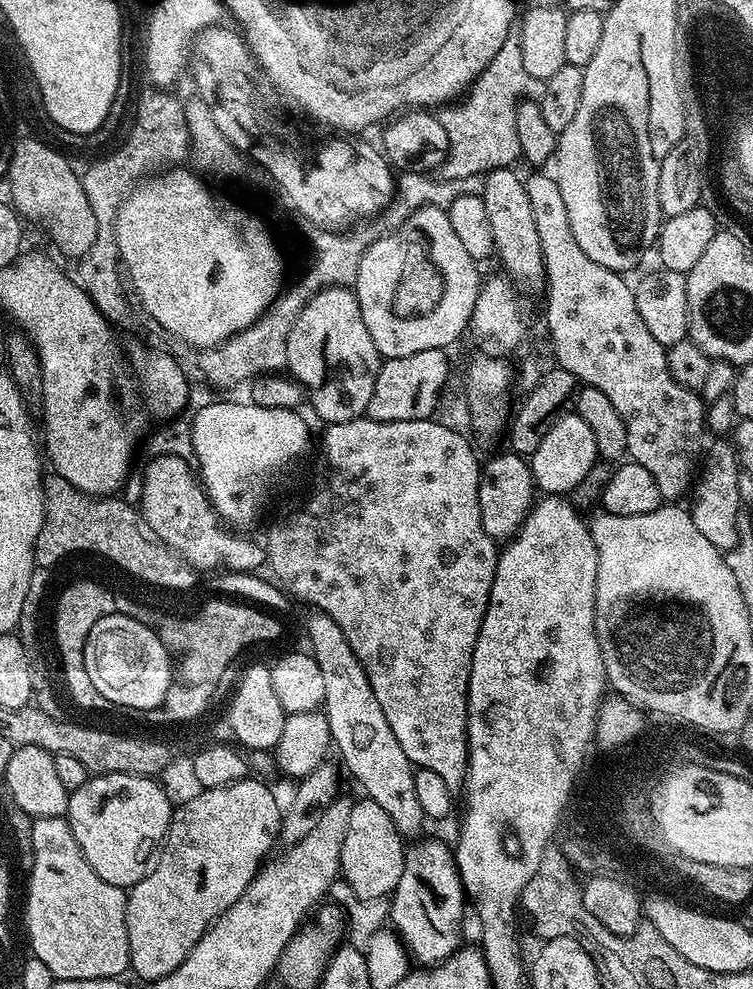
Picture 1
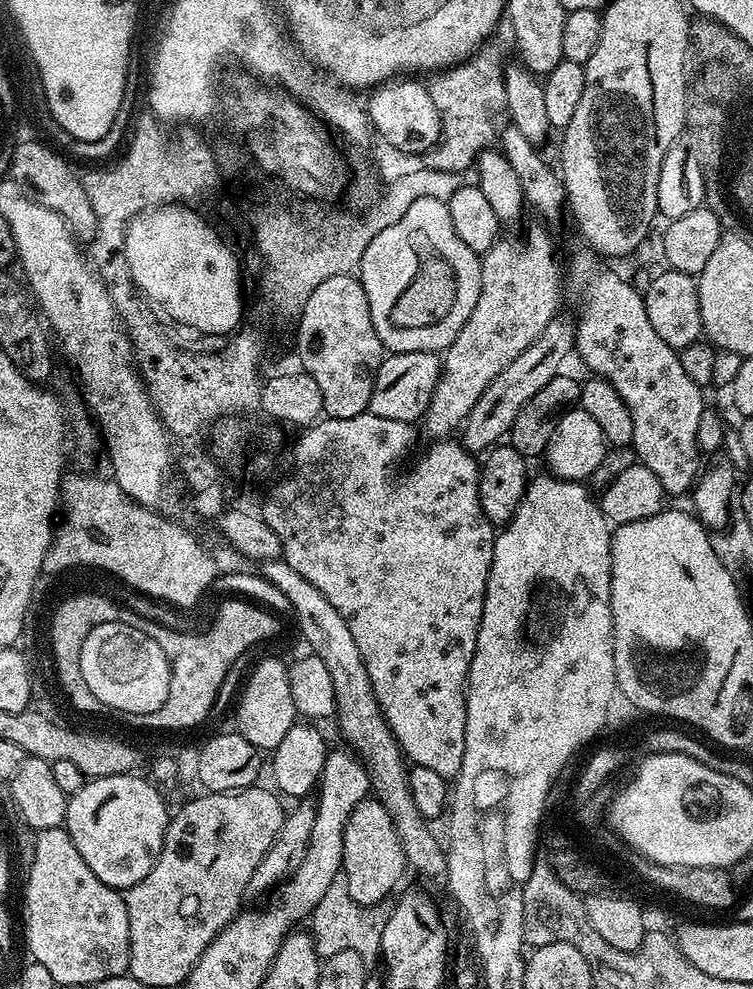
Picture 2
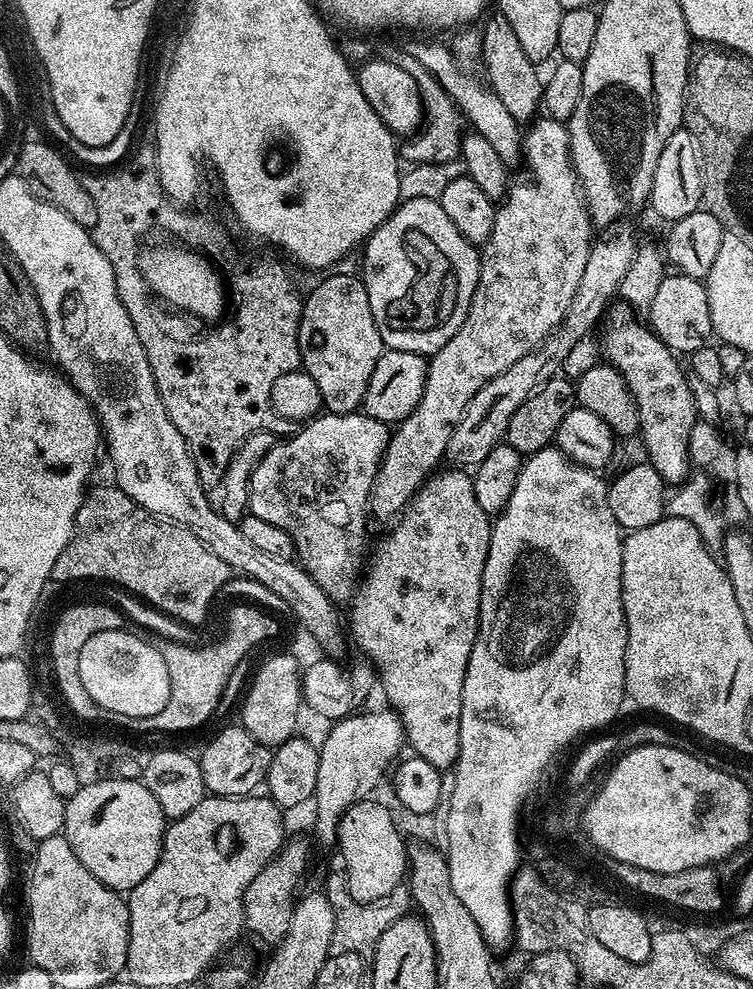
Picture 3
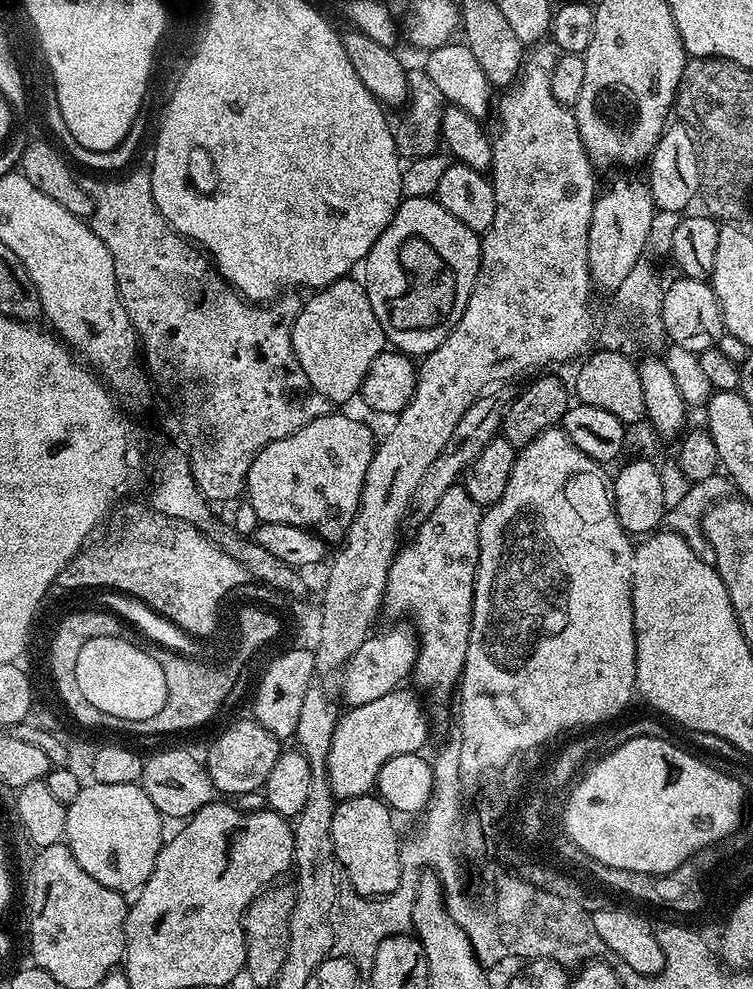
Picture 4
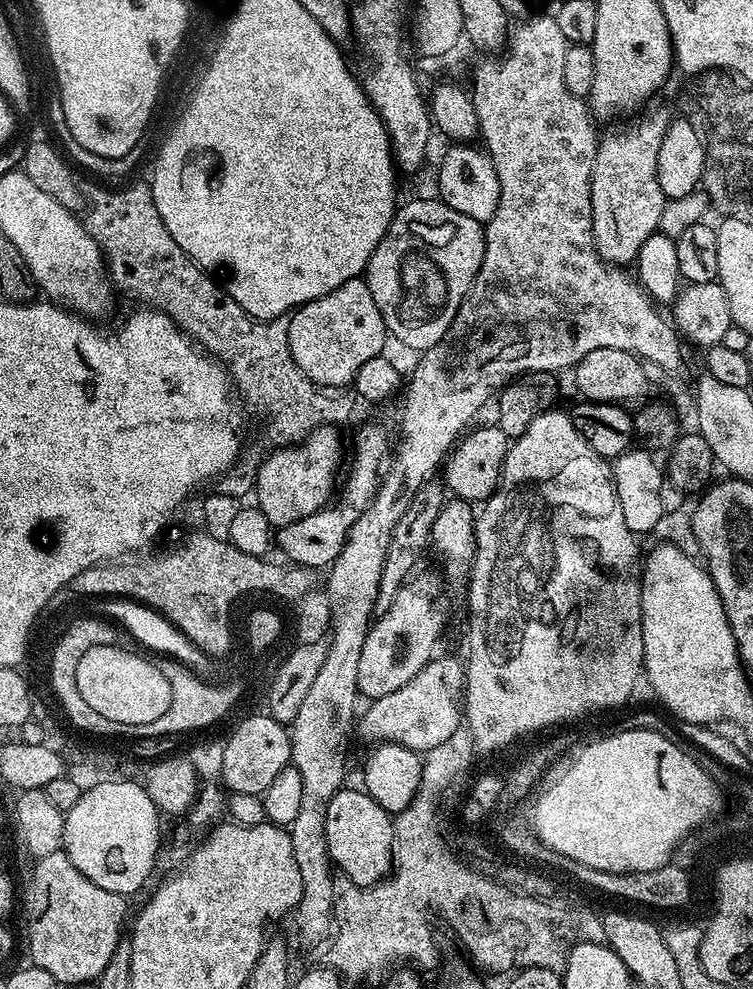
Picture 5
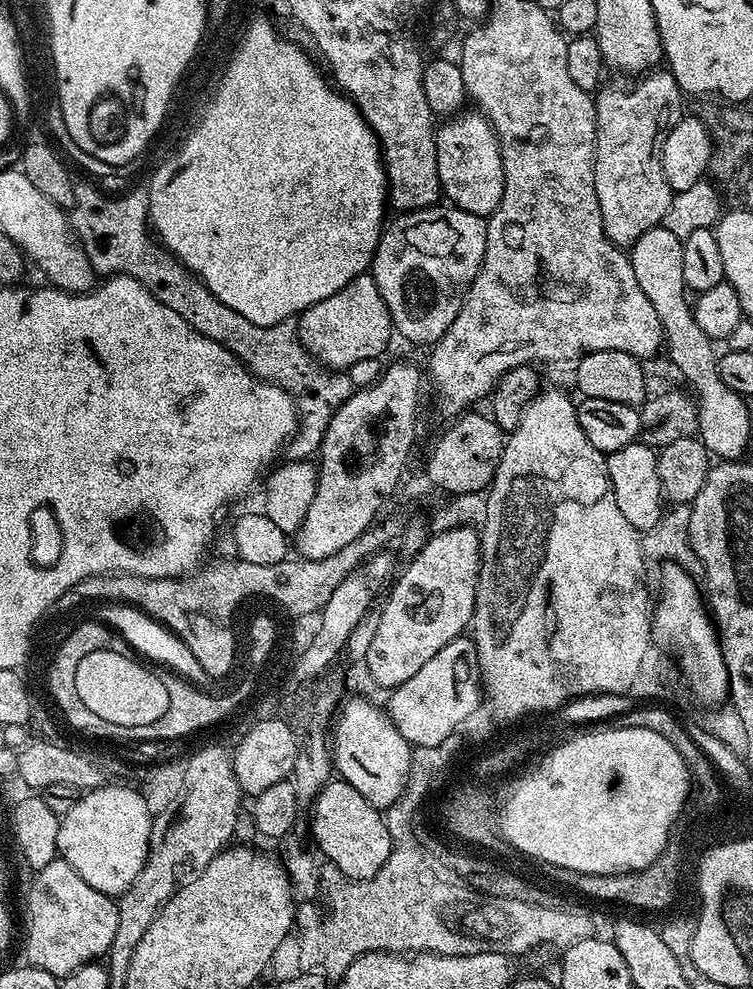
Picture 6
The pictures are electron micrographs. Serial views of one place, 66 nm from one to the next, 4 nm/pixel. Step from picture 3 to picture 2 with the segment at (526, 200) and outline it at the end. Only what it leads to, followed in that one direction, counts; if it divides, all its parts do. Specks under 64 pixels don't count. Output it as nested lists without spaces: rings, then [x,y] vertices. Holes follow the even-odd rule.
[[[535,223],[529,226],[524,240],[501,238],[494,246],[490,246],[488,252],[483,253],[480,262],[482,282],[478,290],[478,302],[474,302],[474,310],[470,310],[466,326],[458,330],[452,345],[445,348],[442,353],[438,386],[434,386],[434,398],[430,398],[430,406],[422,417],[425,430],[436,436],[432,438],[447,437],[444,435],[451,428],[459,429],[489,382],[502,370],[506,370],[506,366],[510,366],[510,362],[514,362],[514,358],[518,358],[518,354],[522,354],[522,350],[526,350],[526,346],[530,346],[530,342],[534,342],[534,338],[538,338],[538,334],[542,334],[542,330],[546,330],[549,322],[555,320],[561,311],[562,268],[561,265],[560,268],[556,265],[552,236],[544,229],[547,227],[543,223]]]

